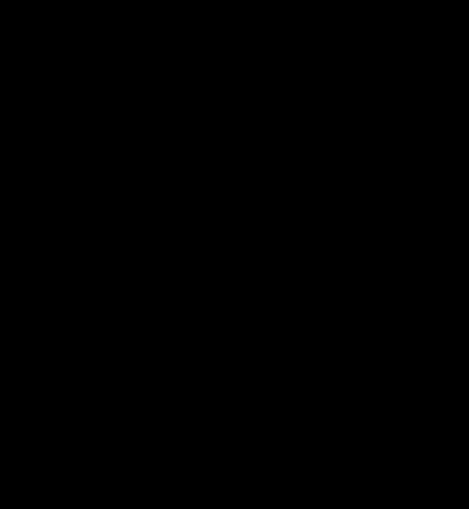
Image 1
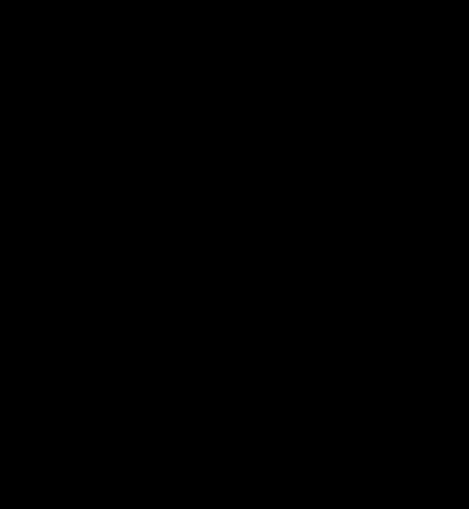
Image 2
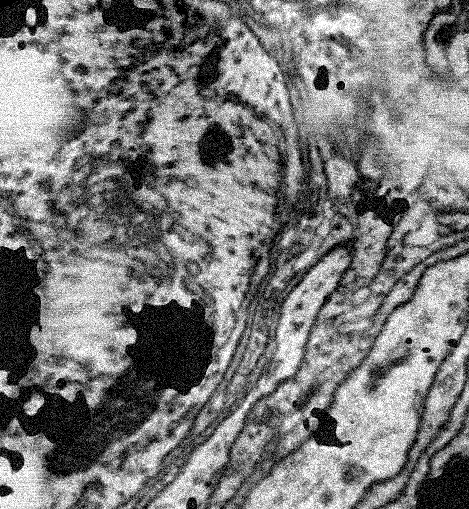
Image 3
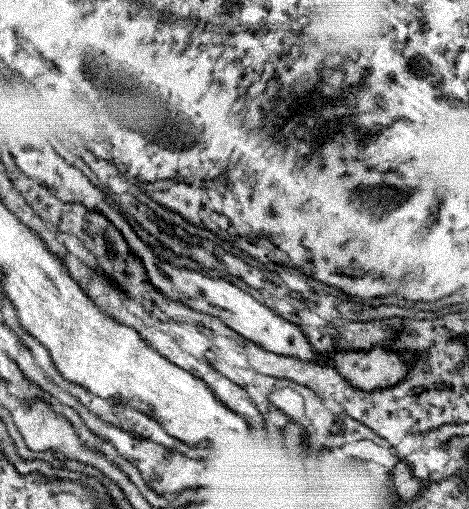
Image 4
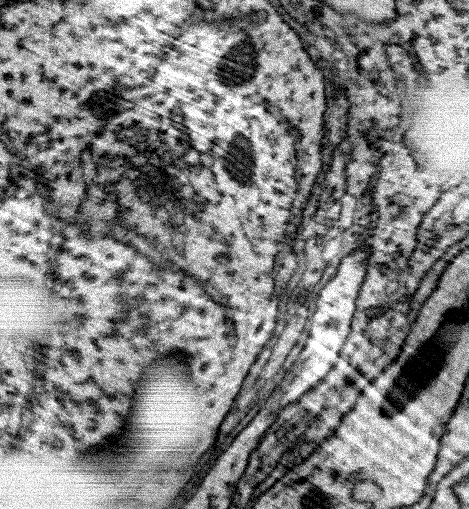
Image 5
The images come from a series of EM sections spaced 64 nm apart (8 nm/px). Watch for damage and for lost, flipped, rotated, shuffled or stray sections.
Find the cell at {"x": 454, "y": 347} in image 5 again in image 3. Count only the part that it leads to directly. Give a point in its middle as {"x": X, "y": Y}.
{"x": 375, "y": 416}

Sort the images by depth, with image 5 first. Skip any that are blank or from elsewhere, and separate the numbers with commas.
5, 3, 4

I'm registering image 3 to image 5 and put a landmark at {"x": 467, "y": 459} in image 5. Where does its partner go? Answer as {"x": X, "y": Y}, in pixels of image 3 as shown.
{"x": 453, "y": 431}

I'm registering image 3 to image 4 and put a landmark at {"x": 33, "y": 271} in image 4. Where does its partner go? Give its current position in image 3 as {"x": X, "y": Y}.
{"x": 295, "y": 494}

